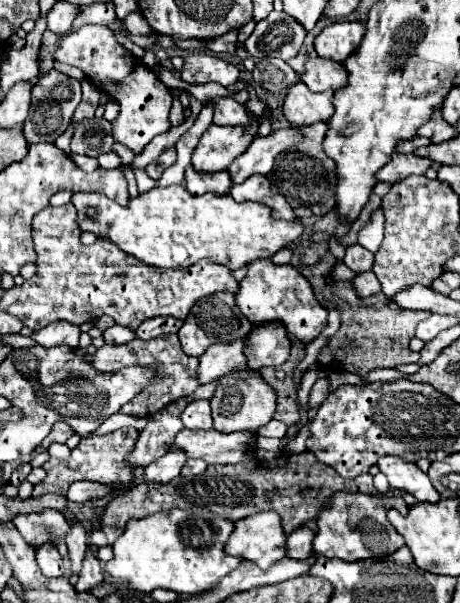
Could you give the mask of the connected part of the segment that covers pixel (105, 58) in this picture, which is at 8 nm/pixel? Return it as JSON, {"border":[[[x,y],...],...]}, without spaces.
{"border":[[[83,25],[77,31],[71,31],[59,41],[53,57],[55,61],[79,67],[91,79],[91,83],[95,83],[121,105],[119,117],[113,121],[113,139],[129,147],[135,155],[139,155],[155,135],[169,131],[169,89],[159,81],[155,73],[137,63],[137,59],[117,43],[115,33],[105,25]]]}

